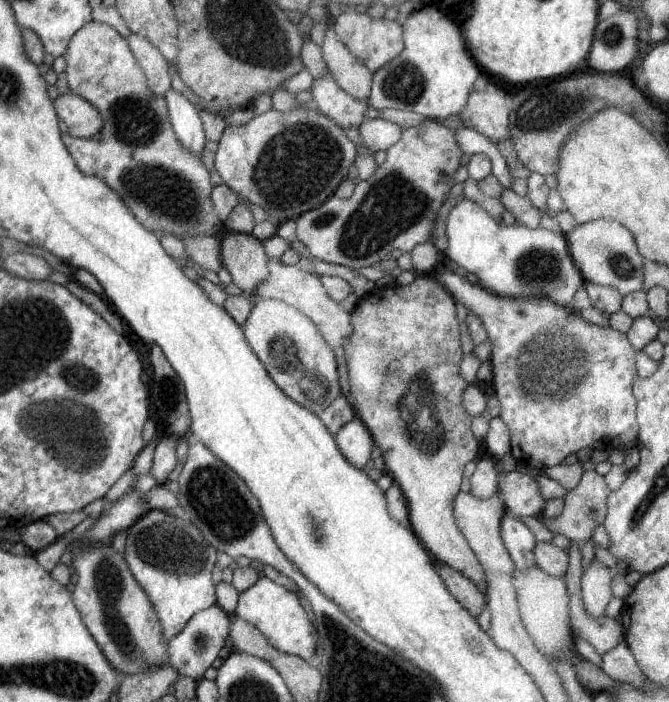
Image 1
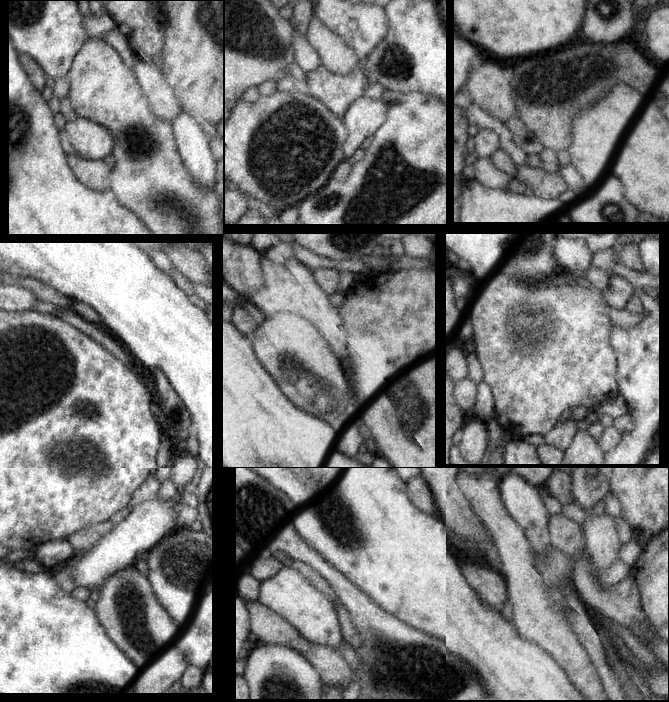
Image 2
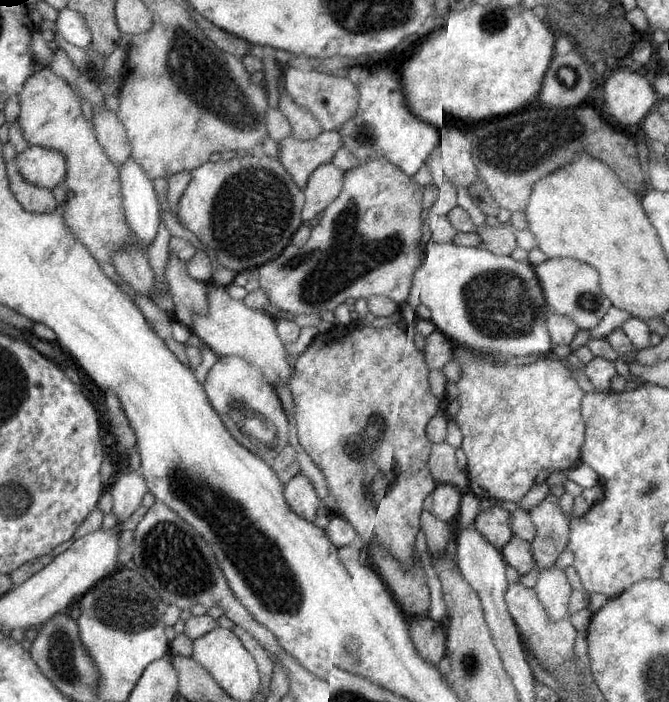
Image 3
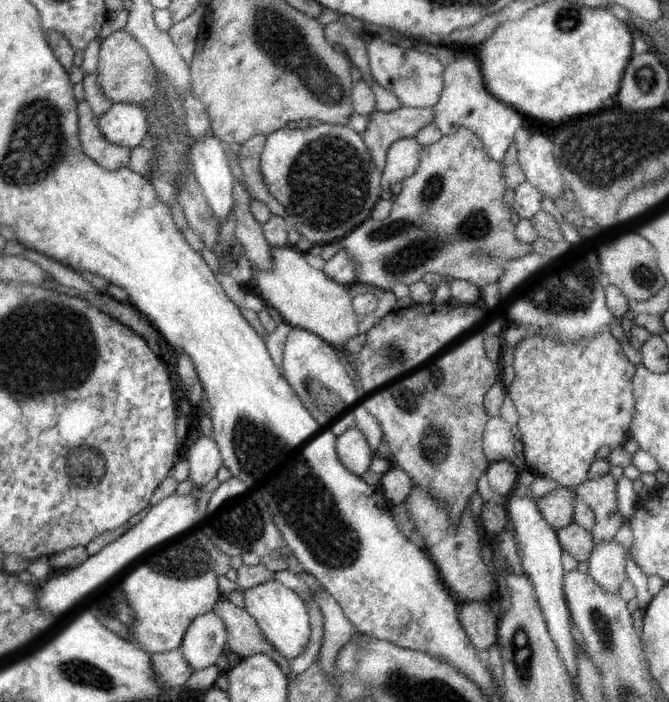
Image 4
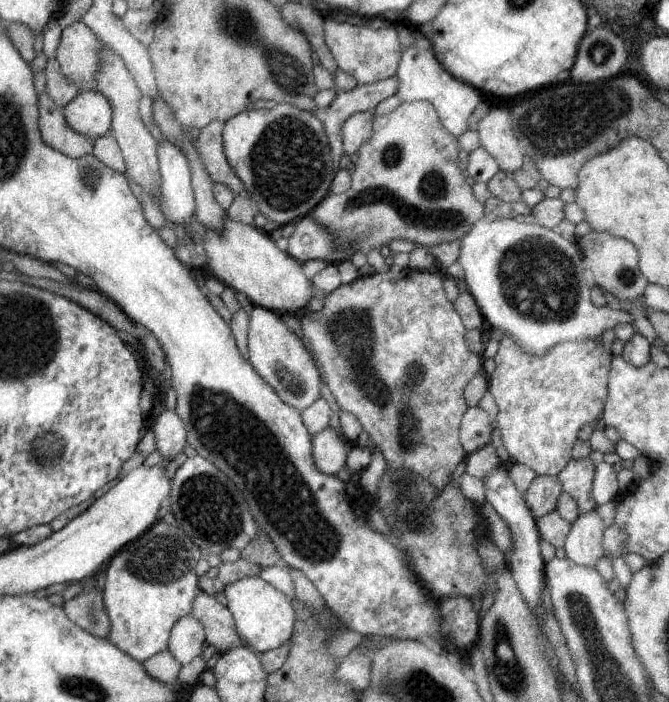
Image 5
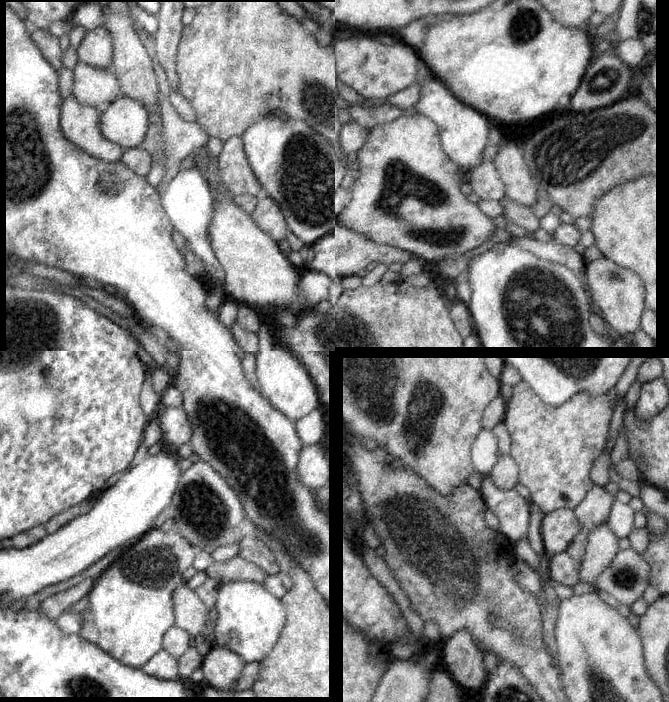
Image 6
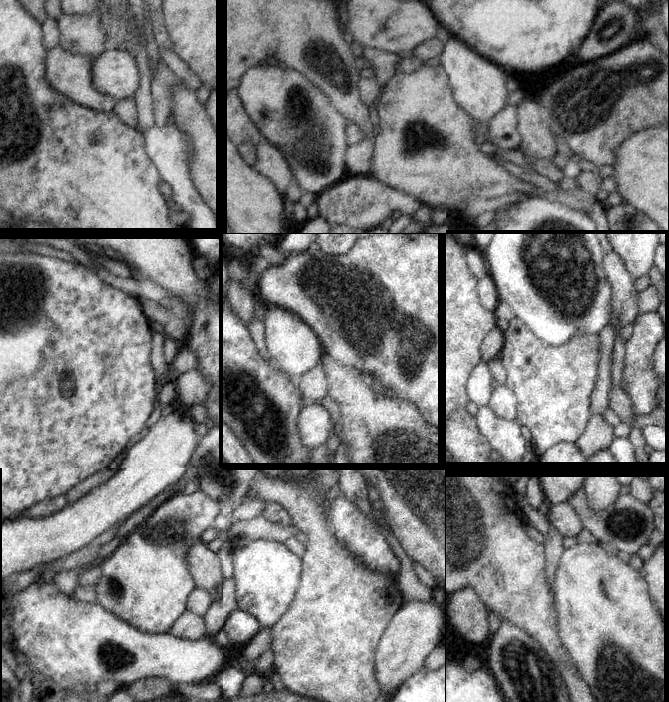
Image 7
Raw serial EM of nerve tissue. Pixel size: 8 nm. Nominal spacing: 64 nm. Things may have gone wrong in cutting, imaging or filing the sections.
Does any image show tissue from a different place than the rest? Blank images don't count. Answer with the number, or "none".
none

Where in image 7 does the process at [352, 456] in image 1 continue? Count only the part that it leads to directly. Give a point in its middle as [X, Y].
[316, 424]

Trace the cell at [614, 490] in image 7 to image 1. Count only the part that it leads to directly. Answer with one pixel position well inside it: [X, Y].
[597, 588]

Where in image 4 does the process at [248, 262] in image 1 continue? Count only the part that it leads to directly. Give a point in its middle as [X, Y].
[249, 231]

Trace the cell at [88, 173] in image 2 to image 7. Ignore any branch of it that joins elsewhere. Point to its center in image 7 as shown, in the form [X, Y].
[71, 75]

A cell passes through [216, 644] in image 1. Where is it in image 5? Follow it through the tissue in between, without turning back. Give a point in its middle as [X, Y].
[187, 642]

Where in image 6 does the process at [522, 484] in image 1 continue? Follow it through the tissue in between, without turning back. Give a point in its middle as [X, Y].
[559, 529]

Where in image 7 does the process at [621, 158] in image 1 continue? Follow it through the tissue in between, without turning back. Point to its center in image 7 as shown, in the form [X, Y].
[657, 171]

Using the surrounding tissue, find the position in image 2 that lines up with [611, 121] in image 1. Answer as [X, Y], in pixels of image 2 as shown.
[616, 90]

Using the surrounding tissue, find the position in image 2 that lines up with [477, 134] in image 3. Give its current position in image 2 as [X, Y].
[516, 74]

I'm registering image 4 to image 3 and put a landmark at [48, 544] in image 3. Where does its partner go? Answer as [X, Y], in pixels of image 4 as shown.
[123, 516]

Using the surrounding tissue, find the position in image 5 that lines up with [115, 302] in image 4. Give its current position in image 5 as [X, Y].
[81, 289]

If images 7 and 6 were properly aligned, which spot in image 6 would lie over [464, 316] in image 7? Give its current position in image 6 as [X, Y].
[467, 380]

